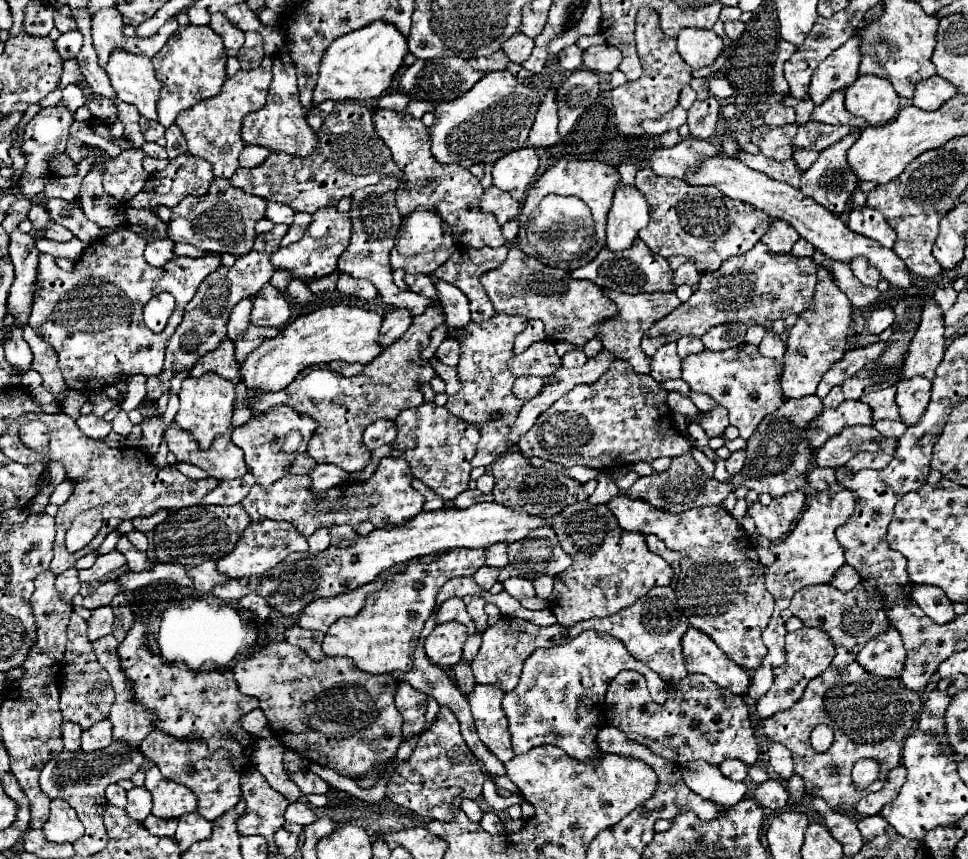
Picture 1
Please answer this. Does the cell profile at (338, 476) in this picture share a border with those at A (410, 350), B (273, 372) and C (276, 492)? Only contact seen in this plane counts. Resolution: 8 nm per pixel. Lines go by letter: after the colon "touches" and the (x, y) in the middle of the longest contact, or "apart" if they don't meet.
A: touches (335, 465)
B: apart
C: touches (325, 490)

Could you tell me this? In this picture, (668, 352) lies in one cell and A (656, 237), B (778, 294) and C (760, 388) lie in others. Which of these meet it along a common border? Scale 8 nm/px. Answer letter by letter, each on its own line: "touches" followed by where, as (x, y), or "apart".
A: apart
B: touches (663, 345)
C: touches (681, 367)

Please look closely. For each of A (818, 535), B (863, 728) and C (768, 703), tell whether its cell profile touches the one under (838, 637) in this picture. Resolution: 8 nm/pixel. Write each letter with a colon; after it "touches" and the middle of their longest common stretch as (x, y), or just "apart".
A: touches (804, 587)
B: touches (842, 667)
C: touches (828, 638)

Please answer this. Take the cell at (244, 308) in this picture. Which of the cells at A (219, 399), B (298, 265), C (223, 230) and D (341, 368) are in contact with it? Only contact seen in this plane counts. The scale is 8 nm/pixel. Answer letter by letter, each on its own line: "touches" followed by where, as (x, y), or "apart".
A: apart
B: apart
C: apart
D: apart

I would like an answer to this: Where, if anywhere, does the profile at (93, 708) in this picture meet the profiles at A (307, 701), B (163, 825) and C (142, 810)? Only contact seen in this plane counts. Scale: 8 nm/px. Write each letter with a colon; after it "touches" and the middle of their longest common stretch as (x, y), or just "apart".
A: apart
B: apart
C: apart

